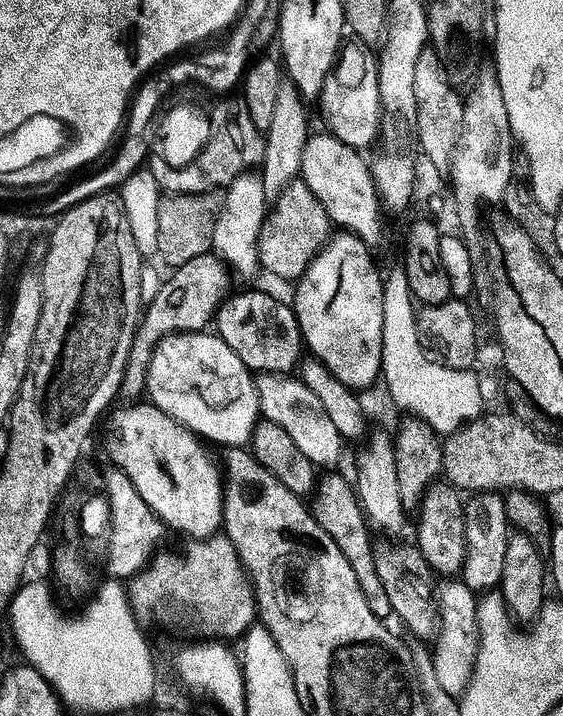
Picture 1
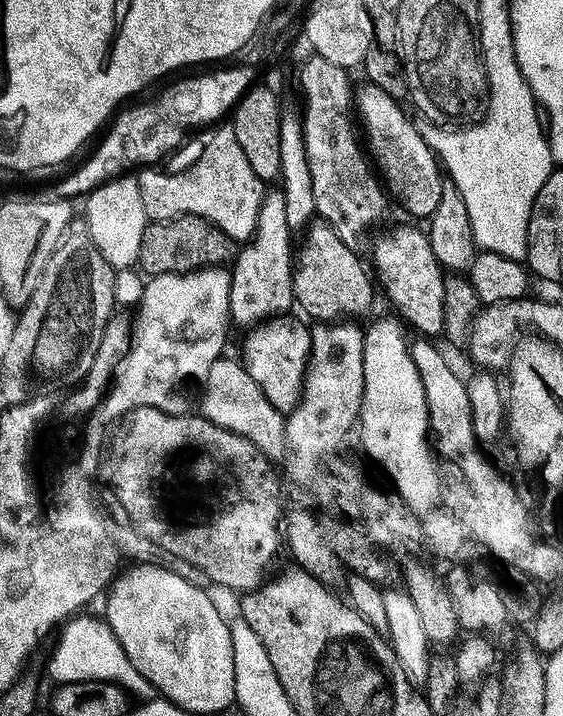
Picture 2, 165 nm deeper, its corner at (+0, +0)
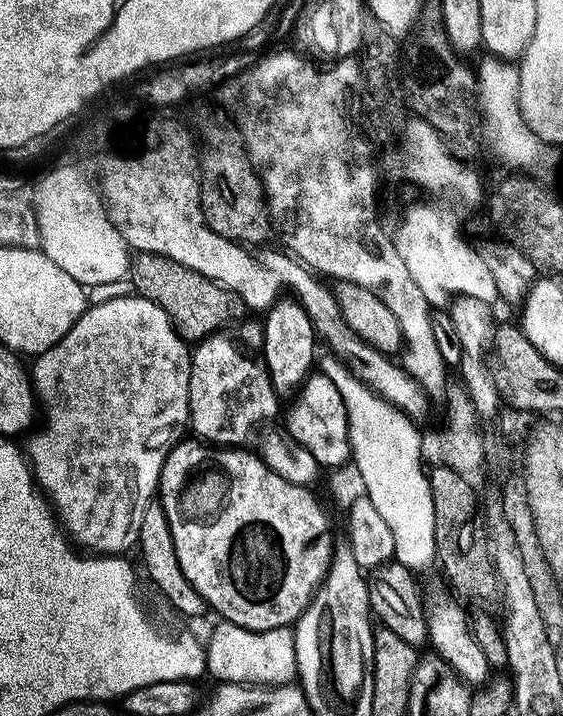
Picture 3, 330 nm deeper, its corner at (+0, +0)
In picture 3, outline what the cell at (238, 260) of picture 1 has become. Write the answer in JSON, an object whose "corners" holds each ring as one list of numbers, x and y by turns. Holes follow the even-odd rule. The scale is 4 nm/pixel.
{"corners":[[133,294,89,307,67,338,35,361,30,375,48,421,28,448,26,444,26,455,41,493,77,549,123,557,139,545,142,518,161,491,168,456,185,439,184,428,186,432,190,424,192,358,166,310]]}

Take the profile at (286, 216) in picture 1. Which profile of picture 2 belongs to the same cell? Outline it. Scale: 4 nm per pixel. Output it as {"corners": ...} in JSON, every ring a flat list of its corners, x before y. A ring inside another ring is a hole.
{"corners":[[323,222,309,227,306,235,308,237,304,240,304,249,301,252,299,249,298,263,294,268,295,303,299,310,301,308,309,316,307,319,312,322,344,322,349,318,356,318,352,316,366,315,372,308,372,284,374,286,374,280,371,275,368,277,363,262,356,257,357,251,350,246,346,246,346,242,342,242,342,238,338,238,334,229,329,228]]}

